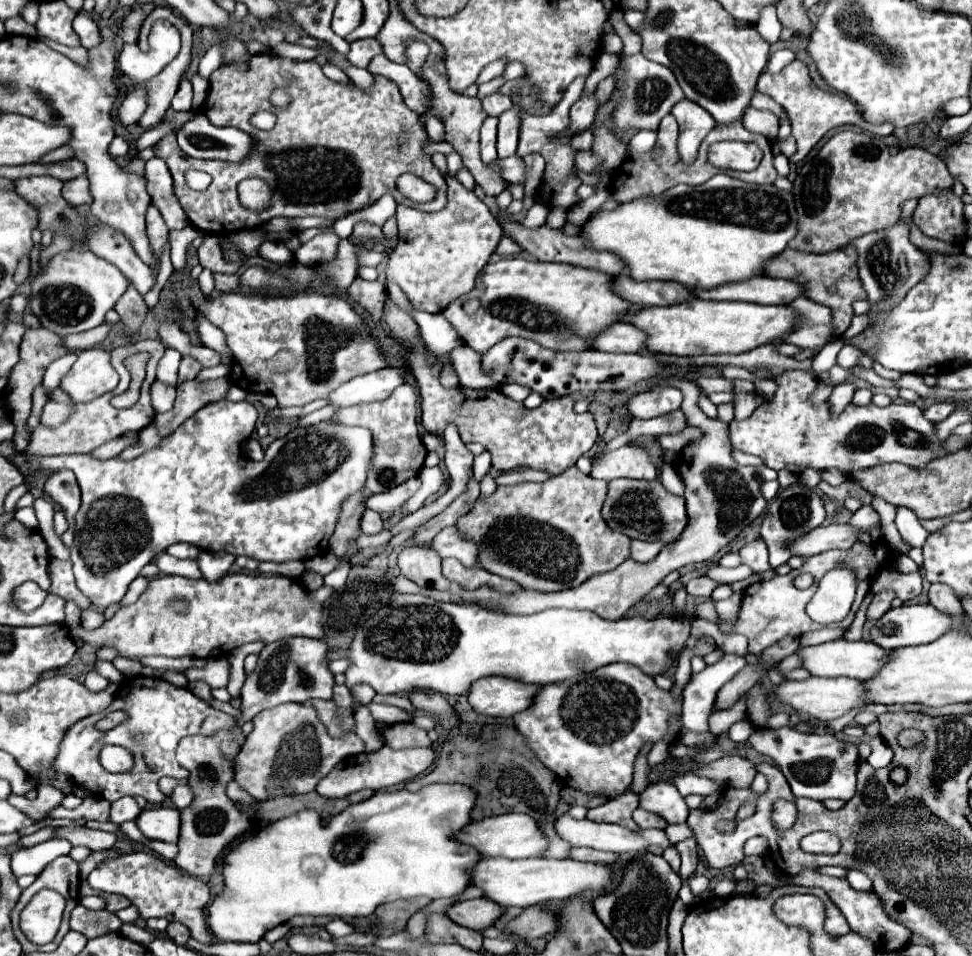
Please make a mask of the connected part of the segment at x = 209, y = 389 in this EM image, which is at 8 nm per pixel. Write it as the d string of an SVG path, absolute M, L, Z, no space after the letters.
M220 377L220 379L212 379L212 381L186 381L180 383L176 387L176 403L172 413L162 413L156 415L158 419L154 421L154 427L158 431L160 437L170 435L178 425L182 425L188 417L192 417L198 409L202 409L208 403L214 401L222 401L230 389L232 381L228 381L228 377Z

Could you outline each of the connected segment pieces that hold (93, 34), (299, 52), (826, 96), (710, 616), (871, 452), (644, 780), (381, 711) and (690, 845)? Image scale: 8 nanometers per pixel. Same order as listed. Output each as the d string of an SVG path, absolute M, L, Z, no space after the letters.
M78 13L72 25L74 25L74 31L80 35L80 45L82 45L82 47L92 49L94 45L98 45L98 43L102 41L96 23L94 23L90 17L86 17L84 13Z
M282 41L274 51L276 51L276 55L288 57L288 59L294 59L294 61L308 61L308 59L314 59L316 55L328 55L328 51L306 49L306 47L294 45L294 43L286 43L286 41Z
M794 61L786 67L786 73L778 73L778 75L770 75L770 73L762 73L758 79L758 91L770 95L776 103L780 103L786 111L788 117L792 121L792 135L796 139L796 152L790 157L791 163L799 163L803 161L810 153L810 149L832 129L836 127L844 127L844 125L854 125L860 129L866 129L870 133L876 135L890 135L894 131L894 125L890 123L882 123L882 125L870 125L868 121L864 121L860 109L854 105L854 101L850 101L846 95L838 95L834 91L824 91L820 87L812 85L812 79L808 75L808 67L802 61Z
M710 599L710 601L702 603L702 605L698 605L696 617L706 619L706 621L712 621L712 623L718 623L718 615L716 615L716 611L714 611L714 601Z
M788 370L776 379L776 383L778 389L772 399L762 403L748 419L730 423L732 447L760 457L770 469L802 473L808 467L820 471L836 467L850 475L850 471L894 461L912 469L924 469L930 461L950 453L944 441L936 437L934 423L926 421L922 409L914 403L892 403L888 407L878 407L874 403L864 407L848 405L838 419L832 419L826 403L816 409L808 401L818 385L814 375Z
M644 749L642 755L636 759L636 765L634 765L634 781L632 781L632 791L634 793L642 793L646 787L648 787L648 763L646 763L646 755L648 755L650 749Z
M370 703L368 705L374 719L378 721L384 721L384 723L396 723L396 721L410 721L410 715L398 707L390 707L390 705L376 705L376 703Z
M686 839L682 843L676 845L676 849L680 851L680 859L682 859L682 869L680 869L680 877L688 879L694 875L696 871L696 863L698 863L698 847L694 839Z

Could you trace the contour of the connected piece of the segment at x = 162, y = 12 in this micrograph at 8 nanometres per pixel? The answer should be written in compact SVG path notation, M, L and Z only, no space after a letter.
M156 7L146 19L144 19L144 23L142 23L142 29L140 29L140 39L138 39L138 47L140 49L144 49L146 51L146 47L148 47L148 33L150 33L150 27L152 27L152 23L154 21L158 21L158 19L168 19L174 27L178 27L178 31L180 31L180 35L182 35L182 49L180 49L180 53L178 53L178 57L176 59L172 59L164 69L162 69L162 73L158 73L148 85L146 85L146 89L148 89L148 109L146 109L146 113L142 115L142 119L140 119L140 125L142 127L146 127L146 129L150 129L150 127L154 127L154 125L158 125L162 119L164 119L164 115L166 115L166 111L168 111L168 107L170 107L170 101L172 101L172 97L176 95L176 91L178 91L178 85L180 85L180 81L182 81L182 77L184 77L184 73L188 71L188 67L190 67L190 59L192 59L192 55L190 55L190 49L192 49L192 27L188 25L188 21L184 21L180 15L176 15L170 7Z

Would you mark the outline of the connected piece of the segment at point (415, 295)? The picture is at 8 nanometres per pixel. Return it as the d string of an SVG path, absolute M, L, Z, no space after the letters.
M446 177L446 183L448 183L448 205L438 213L422 213L418 209L398 205L396 223L398 223L400 241L390 253L390 261L386 267L386 279L396 283L406 293L414 309L426 311L426 313L440 313L454 299L462 297L464 293L470 293L474 289L476 275L488 263L490 255L496 251L496 245L502 237L500 223L472 191L464 189L456 177Z

